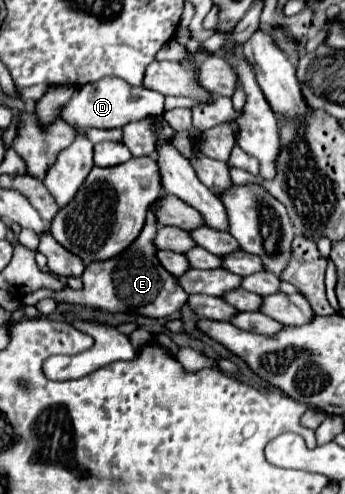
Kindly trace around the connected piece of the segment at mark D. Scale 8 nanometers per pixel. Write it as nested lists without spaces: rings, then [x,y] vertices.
[[[103,78],[97,82],[89,82],[83,86],[77,86],[69,104],[61,108],[61,118],[67,124],[73,124],[73,128],[121,128],[129,122],[147,118],[147,116],[161,116],[163,114],[165,96],[159,92],[153,92],[143,86],[131,86],[129,82],[121,78]]]

